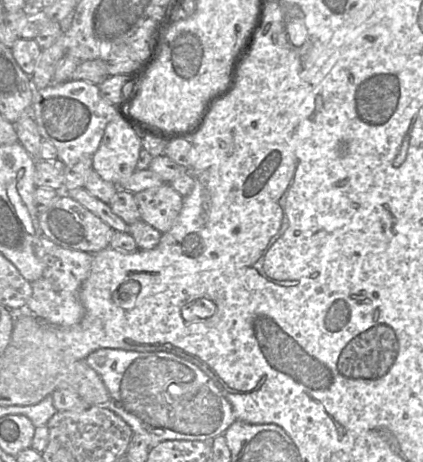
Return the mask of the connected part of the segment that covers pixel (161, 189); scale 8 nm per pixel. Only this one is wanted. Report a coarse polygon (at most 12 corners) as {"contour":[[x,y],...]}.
{"contour":[[167,183],[135,193],[140,219],[162,234],[183,197]]}

